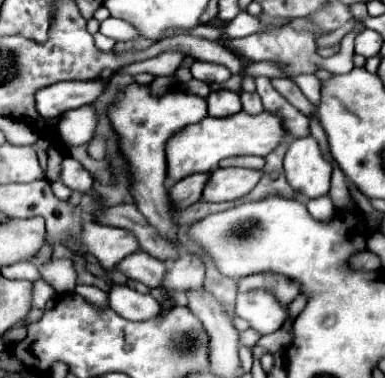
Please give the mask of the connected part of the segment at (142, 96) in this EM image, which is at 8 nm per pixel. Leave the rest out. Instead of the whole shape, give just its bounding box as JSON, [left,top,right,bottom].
[107,83,207,235]

